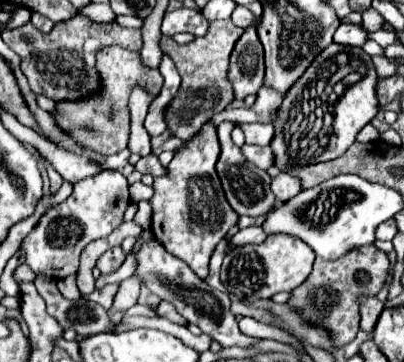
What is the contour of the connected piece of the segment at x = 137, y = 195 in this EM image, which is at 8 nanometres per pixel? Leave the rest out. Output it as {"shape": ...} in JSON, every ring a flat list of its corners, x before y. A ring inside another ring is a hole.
{"shape":[[135,181,131,187,131,201,143,201,143,199,151,199,153,197,153,187,143,185,141,181]]}

